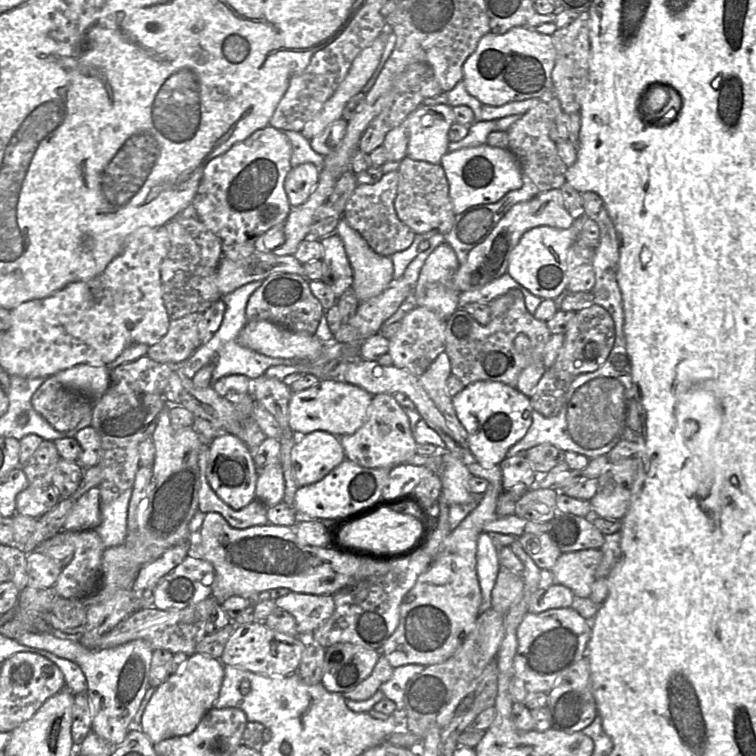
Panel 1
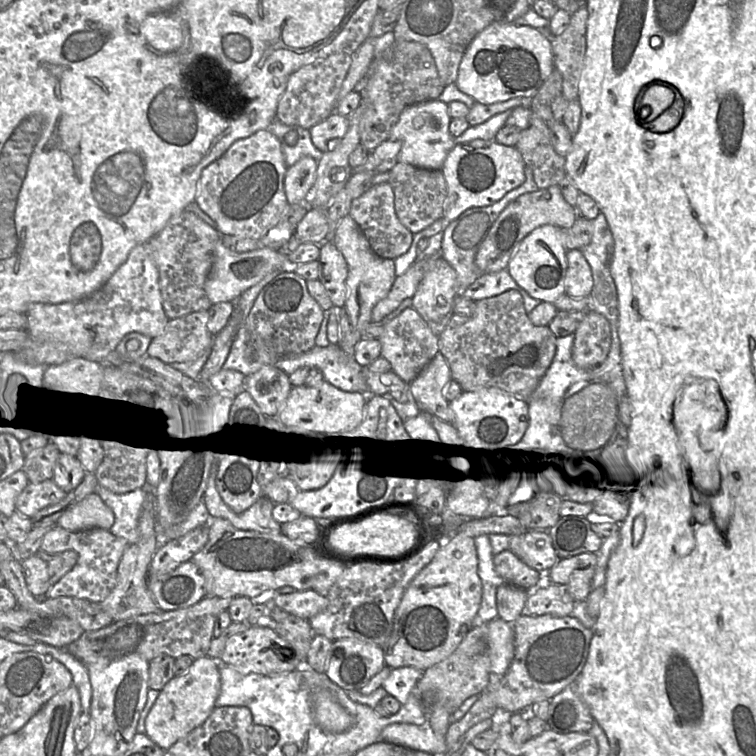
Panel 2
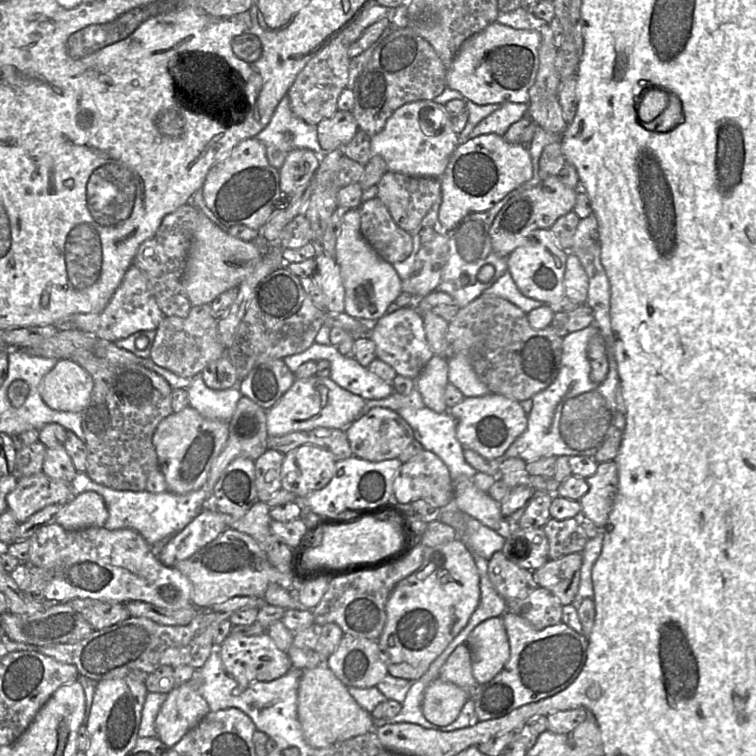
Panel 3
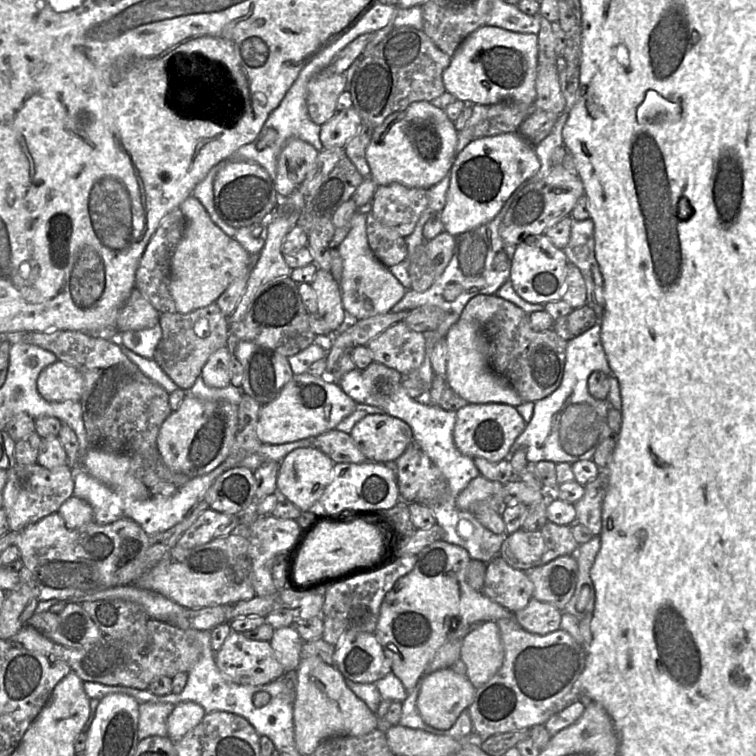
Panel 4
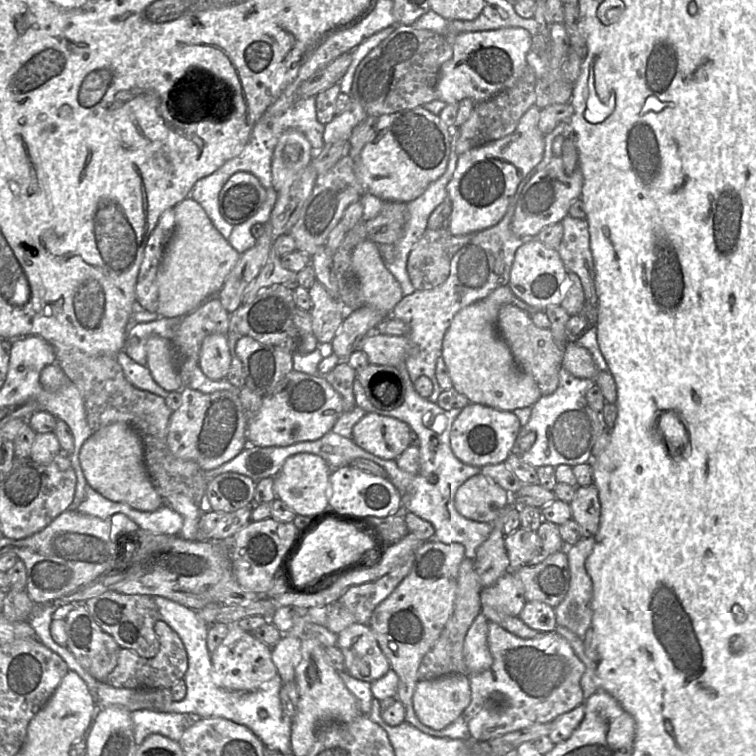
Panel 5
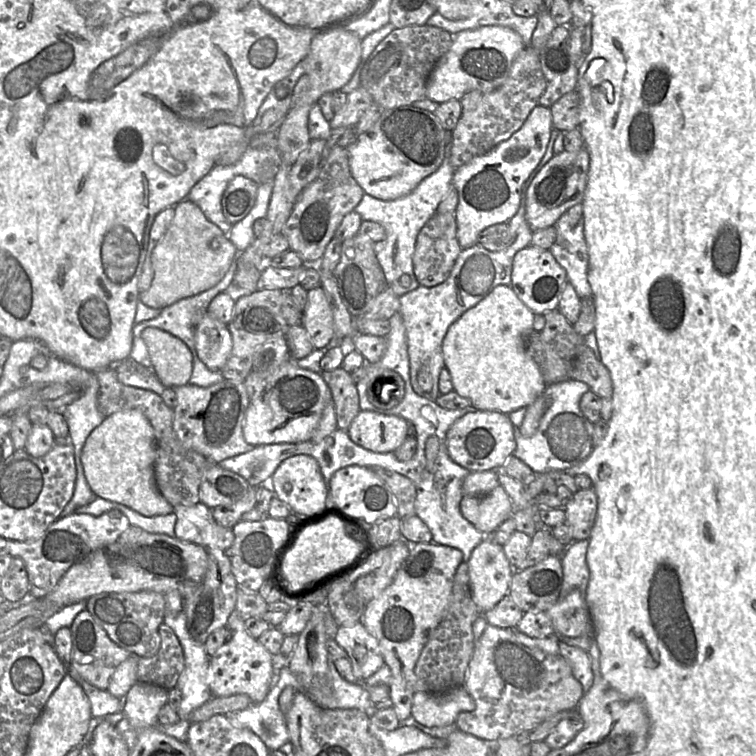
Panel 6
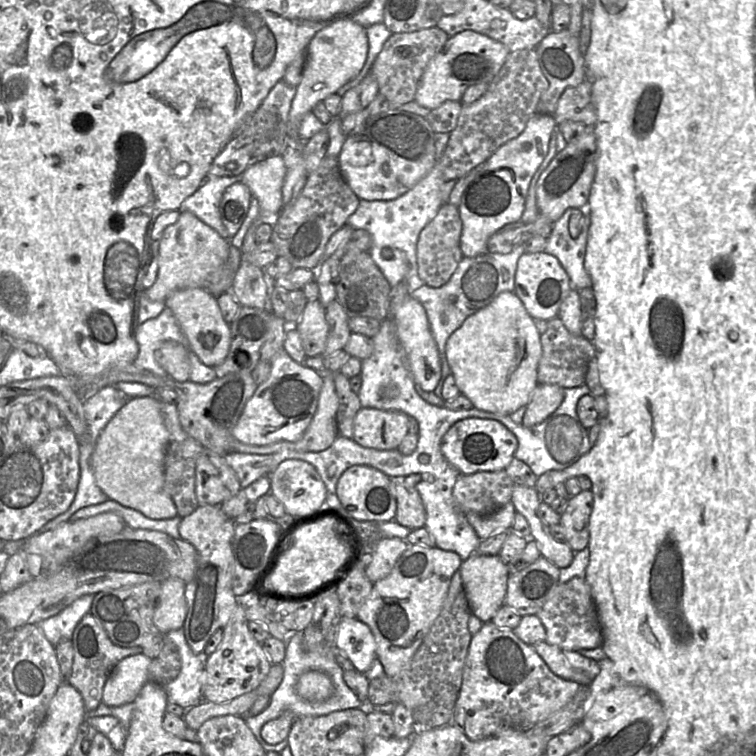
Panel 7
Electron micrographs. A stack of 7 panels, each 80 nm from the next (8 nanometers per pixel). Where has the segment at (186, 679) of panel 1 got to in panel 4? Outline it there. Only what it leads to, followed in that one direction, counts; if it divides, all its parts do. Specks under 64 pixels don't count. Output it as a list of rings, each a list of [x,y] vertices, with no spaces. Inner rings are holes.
[[[184,701],[174,705],[167,718],[167,737],[174,743],[178,742],[202,721],[205,714],[204,708],[195,702]]]

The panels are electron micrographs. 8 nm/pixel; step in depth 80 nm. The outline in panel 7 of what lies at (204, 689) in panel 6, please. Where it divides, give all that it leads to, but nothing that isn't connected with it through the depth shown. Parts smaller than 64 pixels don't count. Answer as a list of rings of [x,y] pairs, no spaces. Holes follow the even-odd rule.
[[[183,628],[171,630],[167,637],[177,646],[181,658],[179,675],[171,682],[162,685],[167,701],[188,710],[204,701],[202,696],[204,660],[206,654],[195,654],[189,647]]]

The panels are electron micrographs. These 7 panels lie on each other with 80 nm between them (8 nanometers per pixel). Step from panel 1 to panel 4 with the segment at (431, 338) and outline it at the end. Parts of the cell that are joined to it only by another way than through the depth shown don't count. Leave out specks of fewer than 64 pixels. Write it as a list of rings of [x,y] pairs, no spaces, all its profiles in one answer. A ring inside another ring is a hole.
[[[403,321],[393,324],[369,340],[367,347],[371,352],[373,361],[397,370],[401,375],[407,375],[417,369],[425,357],[424,334],[410,329]]]

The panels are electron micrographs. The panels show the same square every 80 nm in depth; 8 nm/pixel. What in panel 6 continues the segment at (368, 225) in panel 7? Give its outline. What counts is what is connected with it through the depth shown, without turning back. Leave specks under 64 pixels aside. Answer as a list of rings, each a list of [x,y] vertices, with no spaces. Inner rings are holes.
[[[452,142],[447,145],[447,148],[445,147],[445,158],[441,166],[420,182],[408,195],[395,200],[383,201],[364,193],[360,203],[354,209],[362,221],[376,222],[385,229],[386,239],[374,243],[374,252],[388,286],[398,297],[420,286],[413,272],[412,256],[420,230],[435,215],[438,205],[452,188],[455,169],[450,163],[451,146]]]

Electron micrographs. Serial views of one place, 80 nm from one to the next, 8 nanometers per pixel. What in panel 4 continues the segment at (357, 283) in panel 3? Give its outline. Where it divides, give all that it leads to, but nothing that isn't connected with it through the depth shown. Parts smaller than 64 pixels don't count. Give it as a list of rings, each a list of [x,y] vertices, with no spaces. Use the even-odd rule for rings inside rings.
[[[357,211],[350,220],[350,230],[338,246],[343,261],[343,273],[339,283],[343,308],[351,320],[361,320],[390,312],[402,299],[406,289],[383,265],[369,247],[366,235],[366,215]]]

